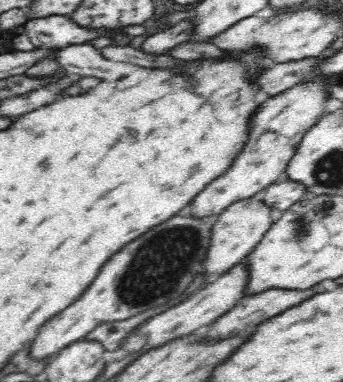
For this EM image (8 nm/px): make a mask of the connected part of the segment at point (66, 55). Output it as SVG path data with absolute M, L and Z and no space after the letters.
M90 41L64 47L59 52L59 61L70 77L92 76L100 80L112 80L128 74L128 64L110 62Z

